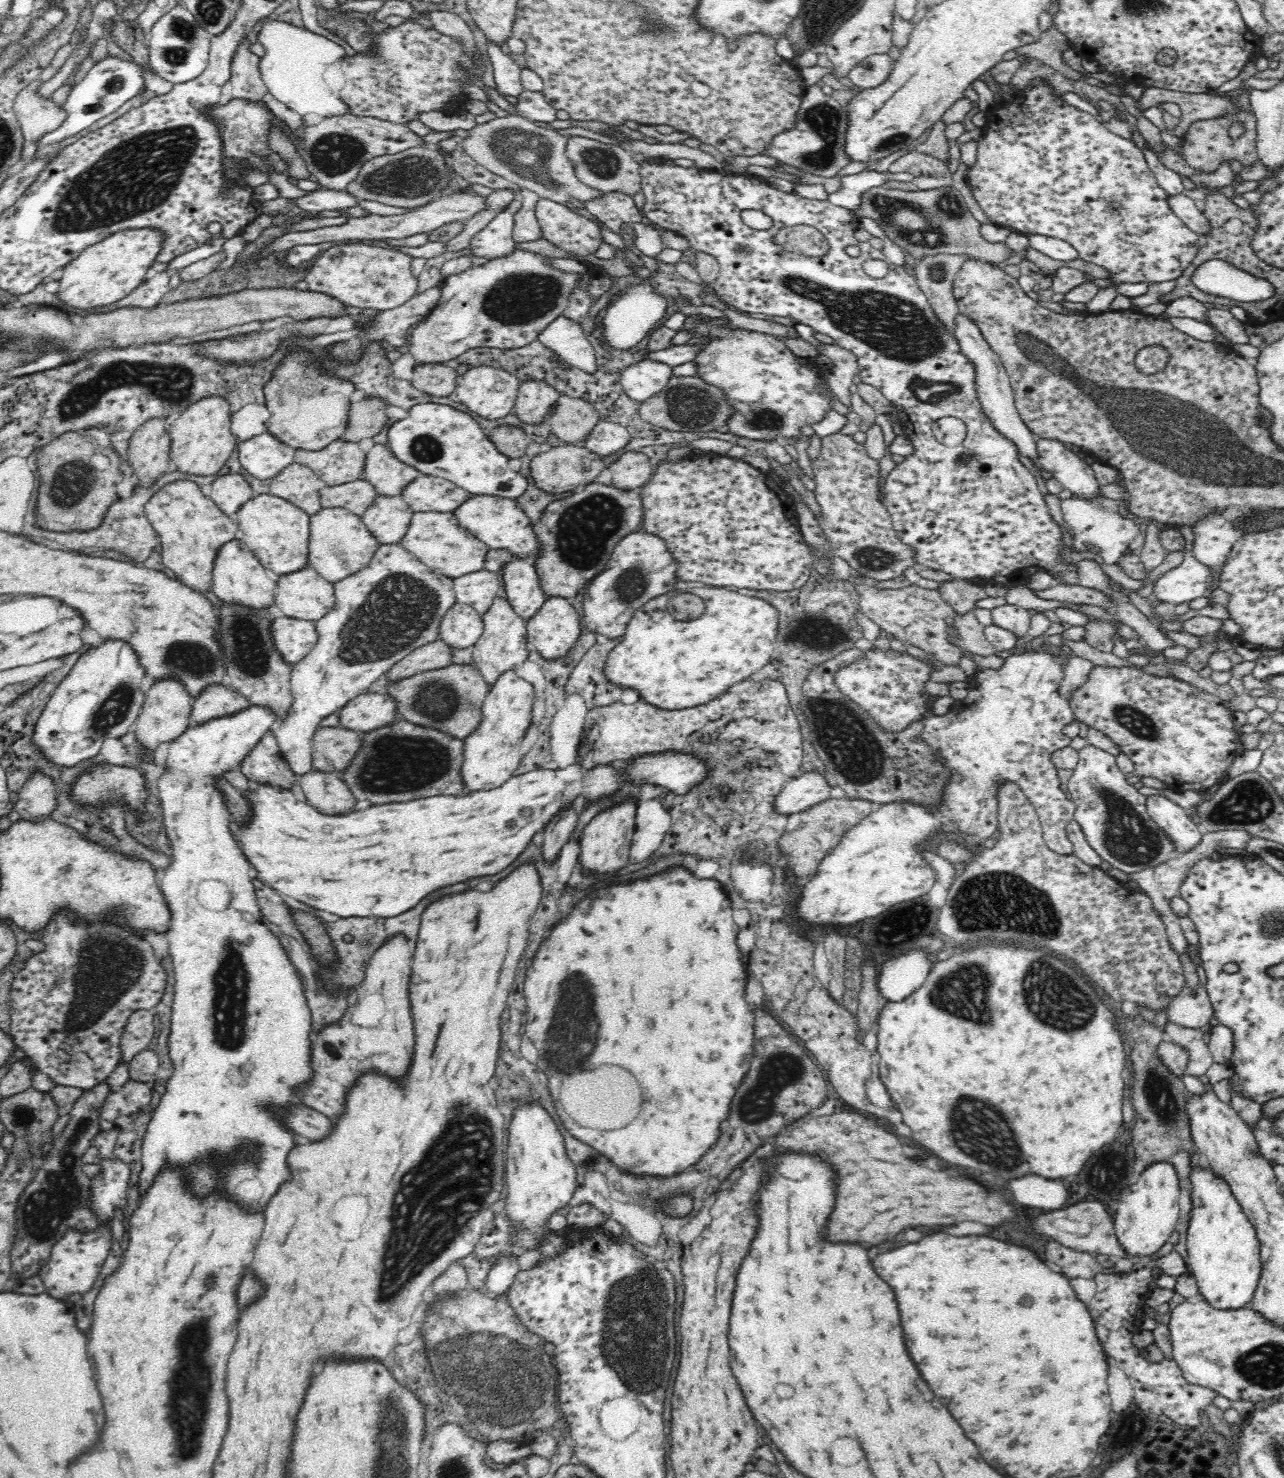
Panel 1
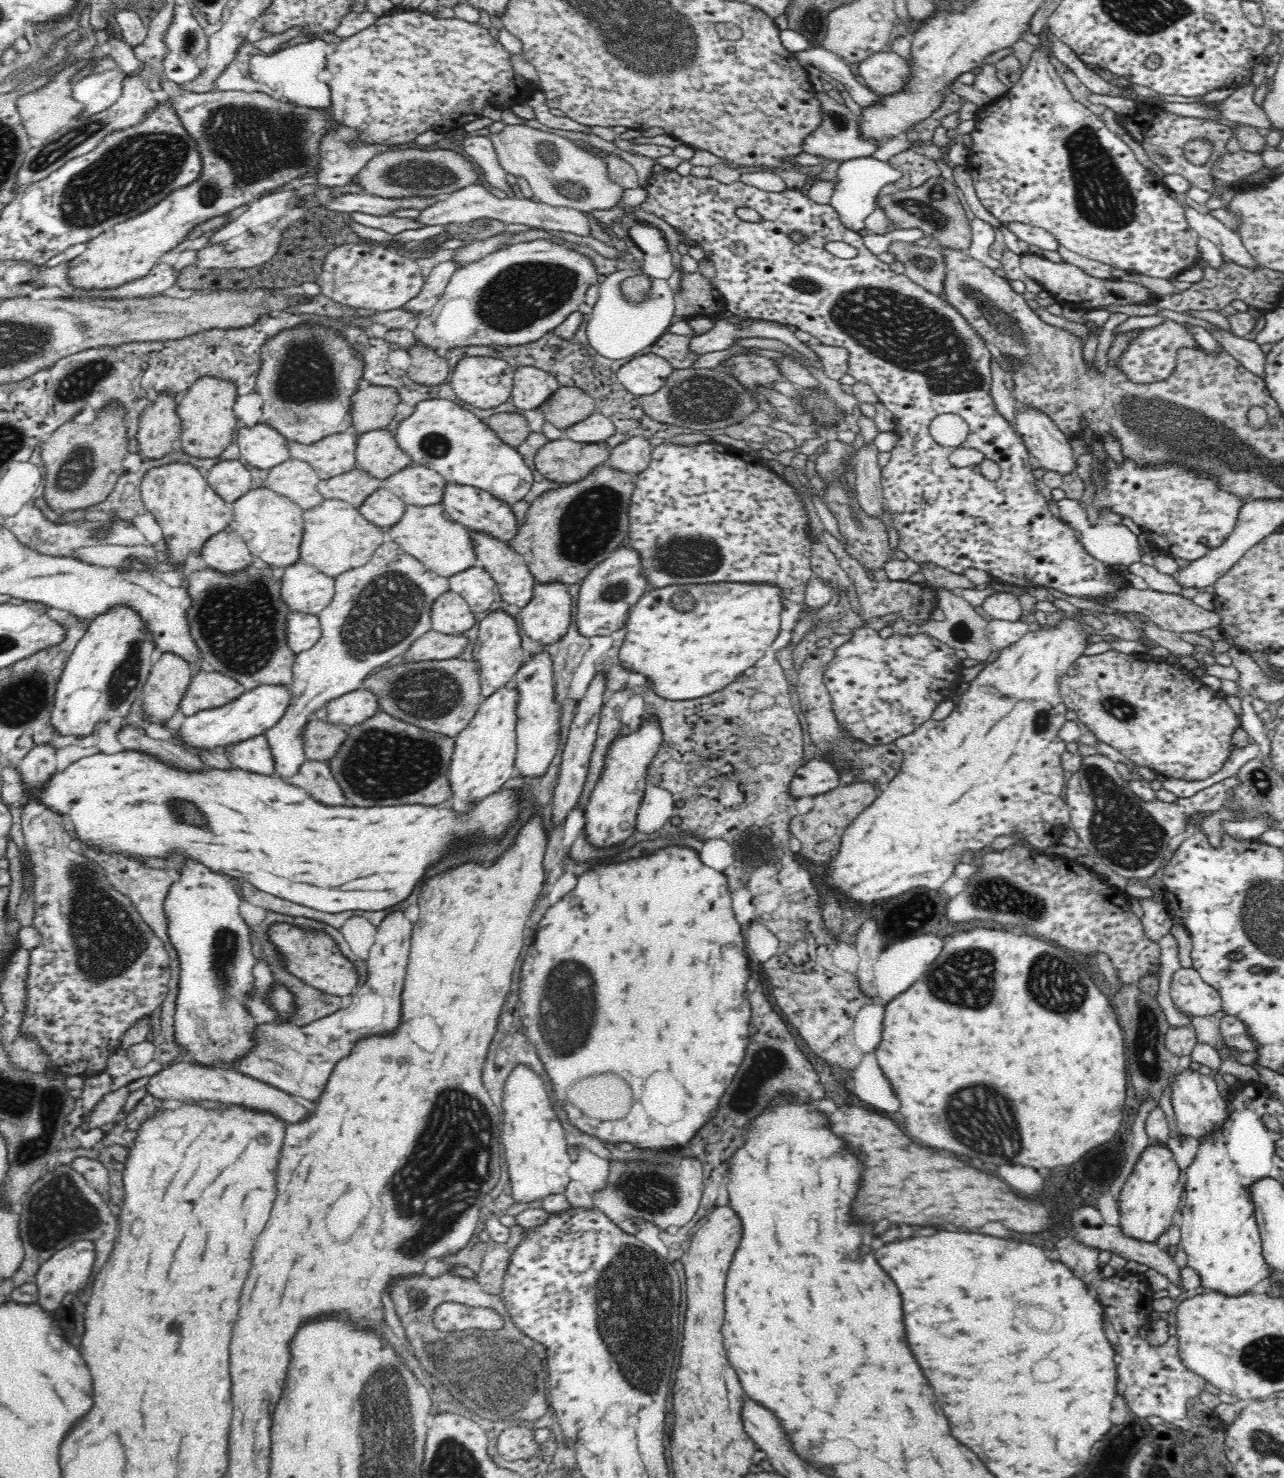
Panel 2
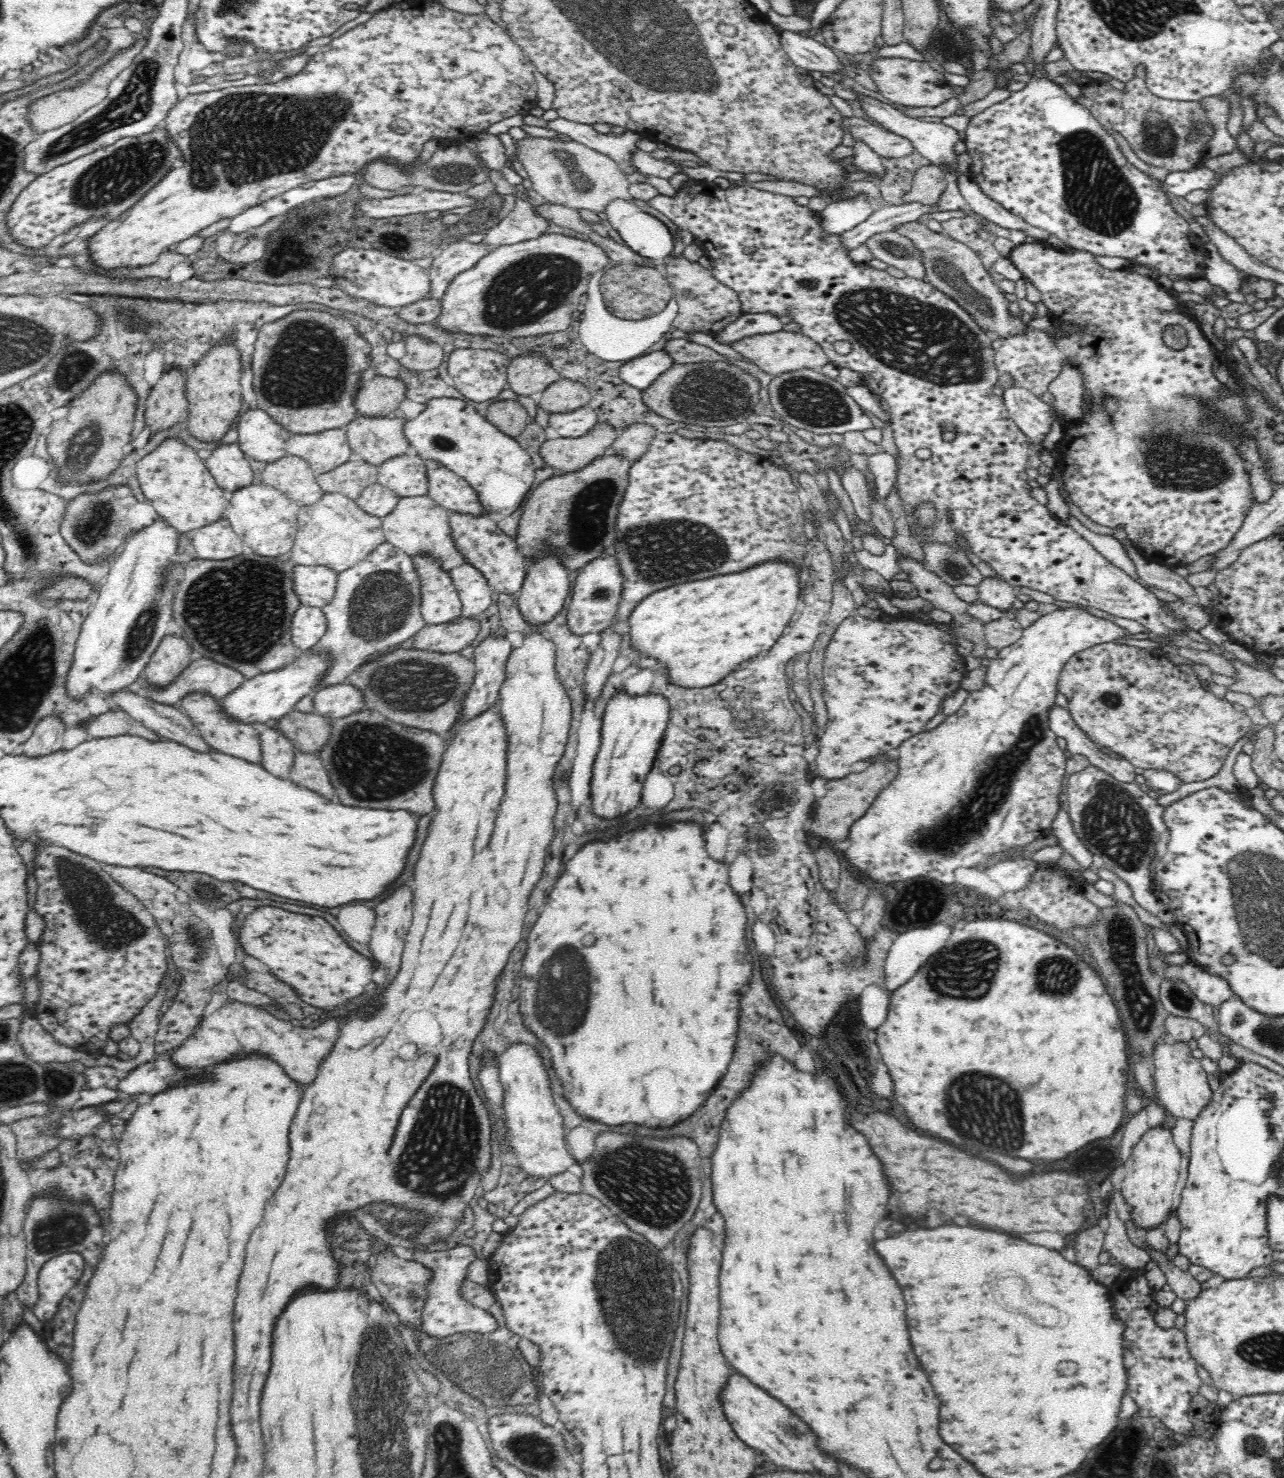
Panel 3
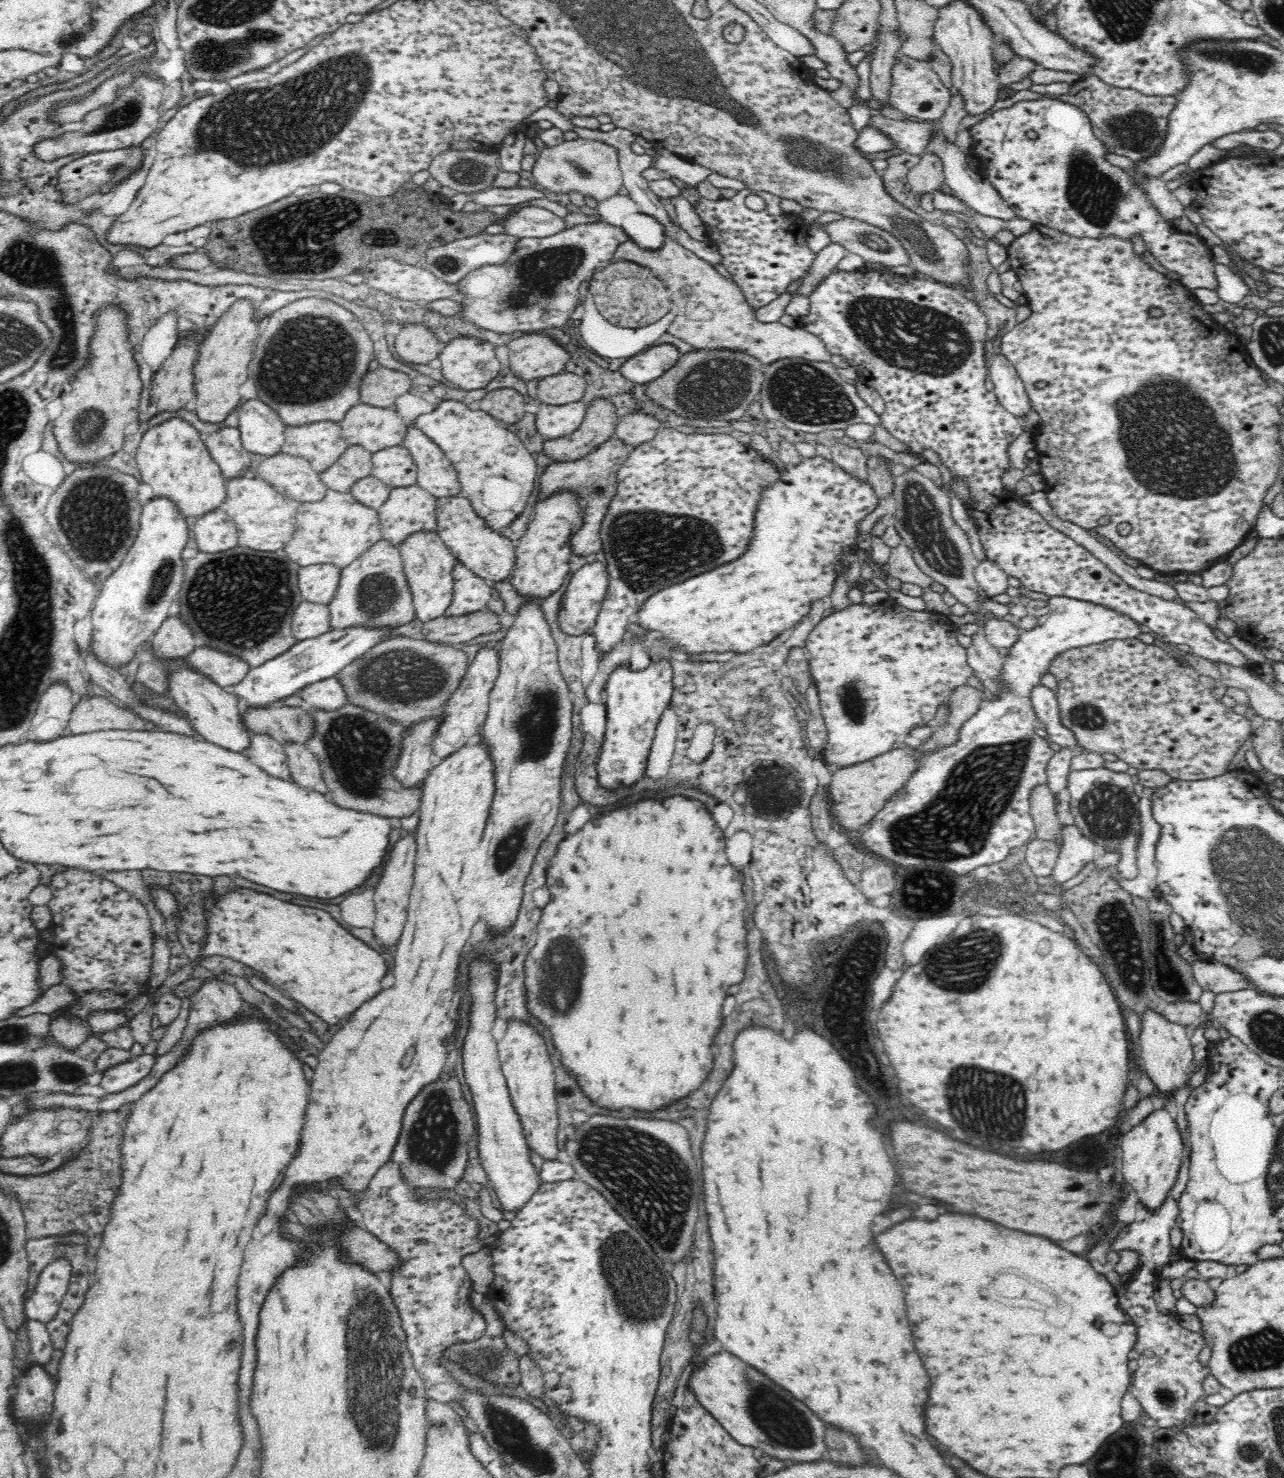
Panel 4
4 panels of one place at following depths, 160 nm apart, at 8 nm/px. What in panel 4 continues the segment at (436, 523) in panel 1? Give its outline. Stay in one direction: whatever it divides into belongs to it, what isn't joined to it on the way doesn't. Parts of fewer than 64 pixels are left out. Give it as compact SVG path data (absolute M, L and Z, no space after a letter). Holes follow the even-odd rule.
M417 484L391 488L388 500L377 508L382 539L397 546L420 530L436 530L436 497Z

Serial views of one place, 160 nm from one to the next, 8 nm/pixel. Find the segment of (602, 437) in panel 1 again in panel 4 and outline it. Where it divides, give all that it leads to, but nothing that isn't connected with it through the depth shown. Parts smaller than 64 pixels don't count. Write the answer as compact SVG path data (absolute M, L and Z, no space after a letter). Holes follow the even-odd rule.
M580 400L570 404L546 404L541 402L534 414L534 427L546 443L574 432L582 422L586 404Z

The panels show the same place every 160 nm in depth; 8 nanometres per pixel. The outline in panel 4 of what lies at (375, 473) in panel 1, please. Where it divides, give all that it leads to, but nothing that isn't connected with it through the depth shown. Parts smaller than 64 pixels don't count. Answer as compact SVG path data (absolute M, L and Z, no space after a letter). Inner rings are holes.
M363 402L348 409L338 424L348 445L360 444L371 453L402 445L406 434L404 419L392 407L378 408Z

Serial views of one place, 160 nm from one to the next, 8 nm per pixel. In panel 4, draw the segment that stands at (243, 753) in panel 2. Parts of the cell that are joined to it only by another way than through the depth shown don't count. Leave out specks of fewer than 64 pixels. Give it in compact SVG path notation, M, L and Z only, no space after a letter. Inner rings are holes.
M187 657L158 658L158 665L166 671L168 695L175 701L176 706L188 716L198 737L224 749L241 753L250 746L250 733L244 727L241 718L241 701L227 688L220 686L207 674L202 674L189 666Z

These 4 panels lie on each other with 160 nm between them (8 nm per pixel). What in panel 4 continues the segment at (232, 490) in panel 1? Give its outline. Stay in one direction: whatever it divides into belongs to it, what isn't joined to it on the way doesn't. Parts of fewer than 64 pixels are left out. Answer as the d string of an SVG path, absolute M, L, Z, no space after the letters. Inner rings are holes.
M224 426L214 430L204 441L226 478L242 477L248 468L254 466L248 456L249 452L241 443L241 432L237 426Z

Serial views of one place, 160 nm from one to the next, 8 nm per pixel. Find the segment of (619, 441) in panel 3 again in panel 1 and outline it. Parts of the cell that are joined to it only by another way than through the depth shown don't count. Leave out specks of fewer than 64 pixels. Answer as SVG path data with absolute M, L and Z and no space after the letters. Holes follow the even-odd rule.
M631 449L620 453L618 459L610 464L609 470L612 475L611 484L624 490L639 488L653 474L650 458L640 450Z

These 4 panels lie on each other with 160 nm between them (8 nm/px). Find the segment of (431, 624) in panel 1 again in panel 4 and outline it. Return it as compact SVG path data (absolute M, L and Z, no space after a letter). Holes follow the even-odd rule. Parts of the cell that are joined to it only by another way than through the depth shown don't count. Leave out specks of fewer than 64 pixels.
M380 539L341 570L338 588L329 604L330 626L348 628L354 624L367 624L398 628L415 619L414 610L400 551L389 540ZM250 735L250 746L241 751L256 766L275 778L291 781L288 761L282 744L267 735Z

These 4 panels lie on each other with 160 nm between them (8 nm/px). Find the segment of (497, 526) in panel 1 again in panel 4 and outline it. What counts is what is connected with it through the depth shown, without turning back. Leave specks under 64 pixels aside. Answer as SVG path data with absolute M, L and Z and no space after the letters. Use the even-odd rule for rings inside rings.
M415 420L406 423L402 446L410 451L416 462L418 486L435 497L462 493L454 465L444 451L415 425Z

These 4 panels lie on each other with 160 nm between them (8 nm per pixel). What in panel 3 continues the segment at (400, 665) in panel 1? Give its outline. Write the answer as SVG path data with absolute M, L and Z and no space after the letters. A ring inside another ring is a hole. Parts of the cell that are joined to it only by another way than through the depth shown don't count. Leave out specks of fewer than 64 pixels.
M460 616L452 622L427 624L415 634L413 647L450 654L470 646L478 636L479 630L480 621L474 617Z

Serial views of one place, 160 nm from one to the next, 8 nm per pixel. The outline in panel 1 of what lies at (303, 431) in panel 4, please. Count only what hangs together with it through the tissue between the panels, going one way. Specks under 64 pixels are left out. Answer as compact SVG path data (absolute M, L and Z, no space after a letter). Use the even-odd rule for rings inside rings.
M334 440L322 450L295 449L295 461L311 468L327 486L362 478L365 453L357 442Z

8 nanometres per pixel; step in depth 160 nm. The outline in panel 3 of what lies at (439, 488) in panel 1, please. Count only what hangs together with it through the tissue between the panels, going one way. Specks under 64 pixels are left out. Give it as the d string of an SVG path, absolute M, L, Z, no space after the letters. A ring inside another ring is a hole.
M419 455L392 456L378 466L377 482L393 490L398 497L427 494L424 459Z

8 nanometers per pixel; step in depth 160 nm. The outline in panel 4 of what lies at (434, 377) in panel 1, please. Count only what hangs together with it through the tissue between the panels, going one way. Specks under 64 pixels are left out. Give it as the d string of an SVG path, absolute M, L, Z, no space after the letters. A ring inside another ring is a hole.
M423 321L405 322L395 337L395 350L400 358L414 364L428 364L440 354L444 345Z

